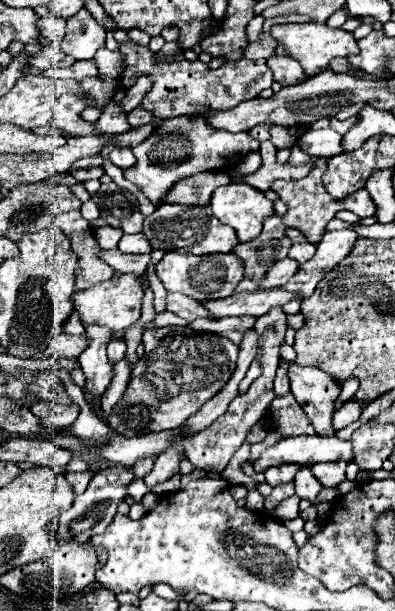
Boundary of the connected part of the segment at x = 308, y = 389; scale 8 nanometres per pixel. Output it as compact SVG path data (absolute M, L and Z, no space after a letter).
M296 363L288 365L288 377L292 393L310 423L314 425L316 435L334 435L332 413L334 401L340 395L340 385L328 373L316 367L300 367Z

